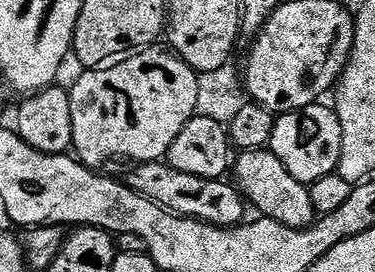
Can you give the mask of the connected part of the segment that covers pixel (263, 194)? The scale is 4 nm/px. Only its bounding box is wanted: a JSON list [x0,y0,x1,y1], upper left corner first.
[232,148,315,229]

